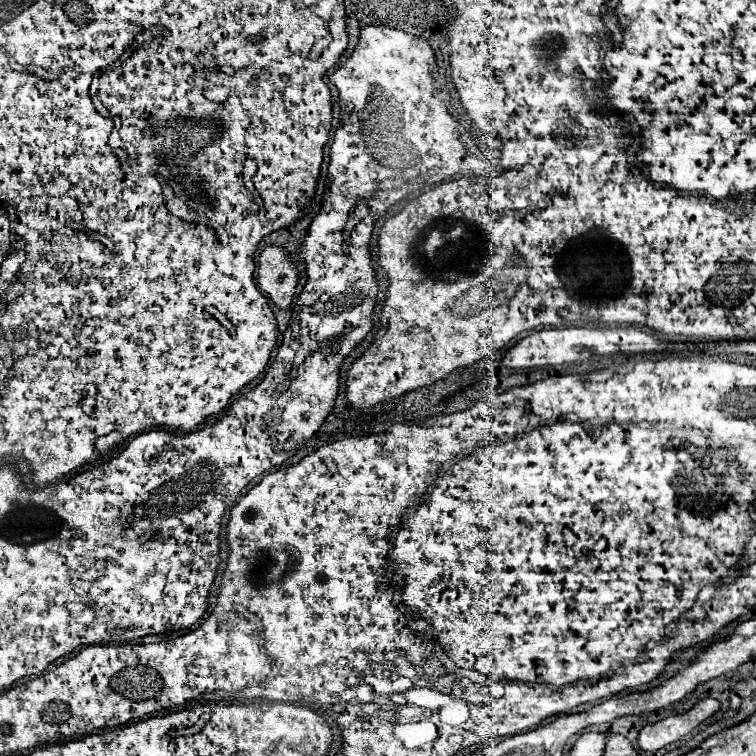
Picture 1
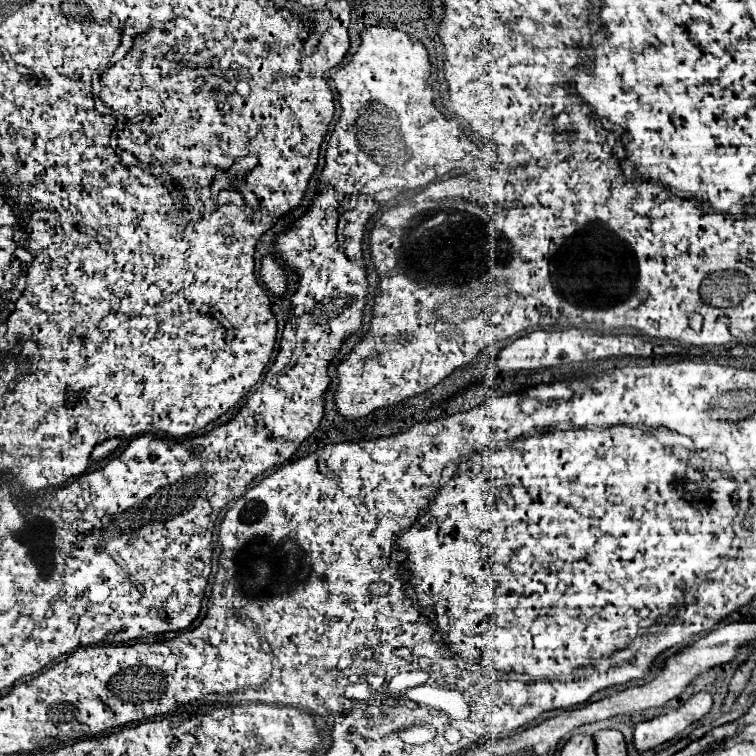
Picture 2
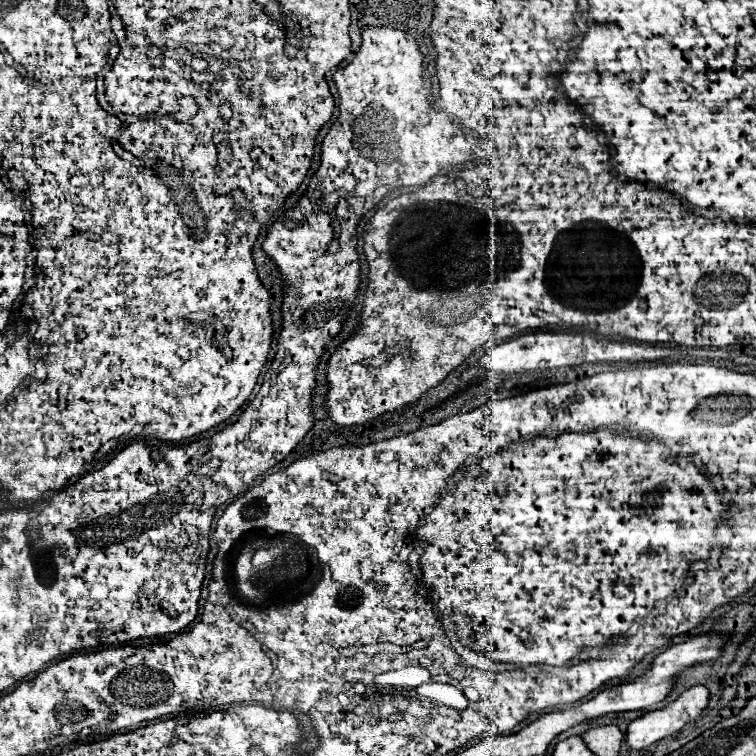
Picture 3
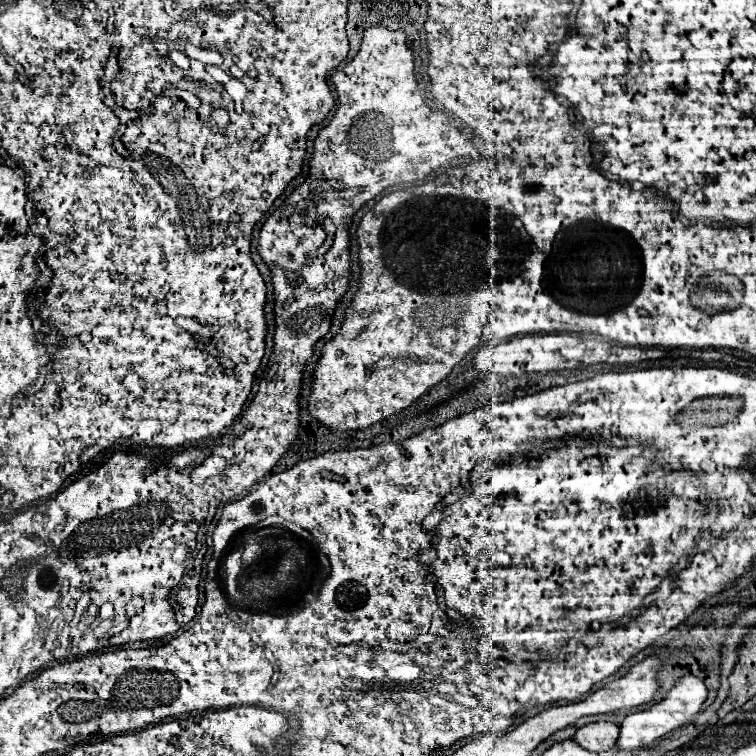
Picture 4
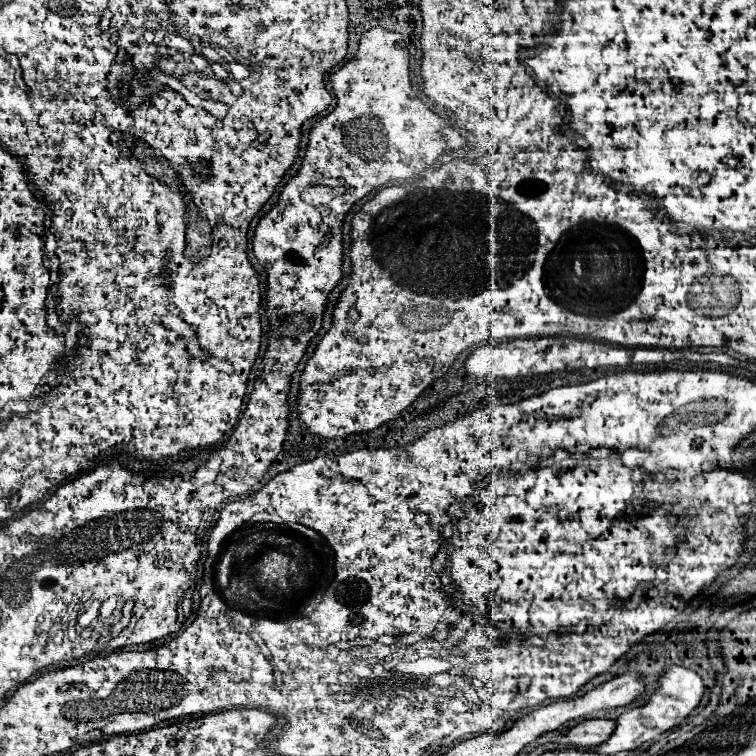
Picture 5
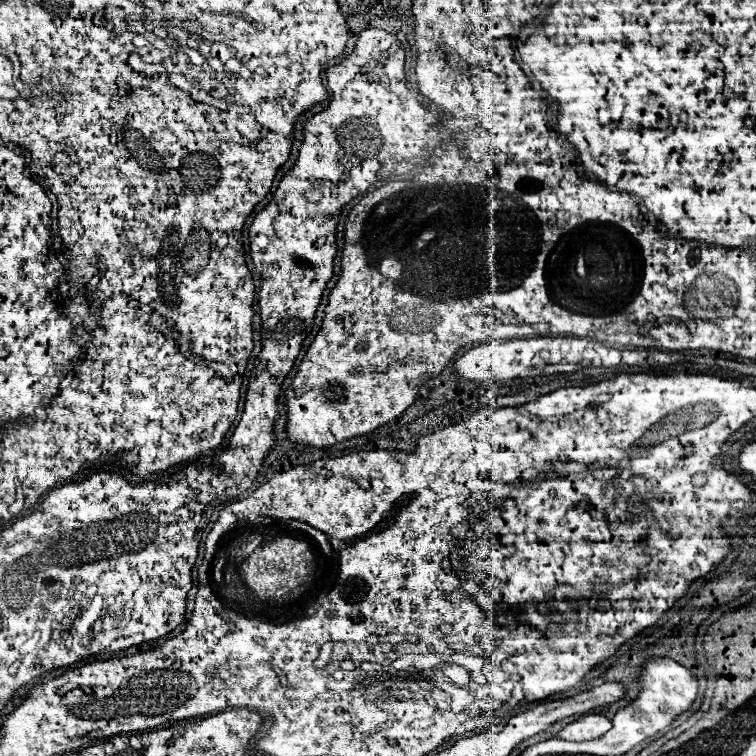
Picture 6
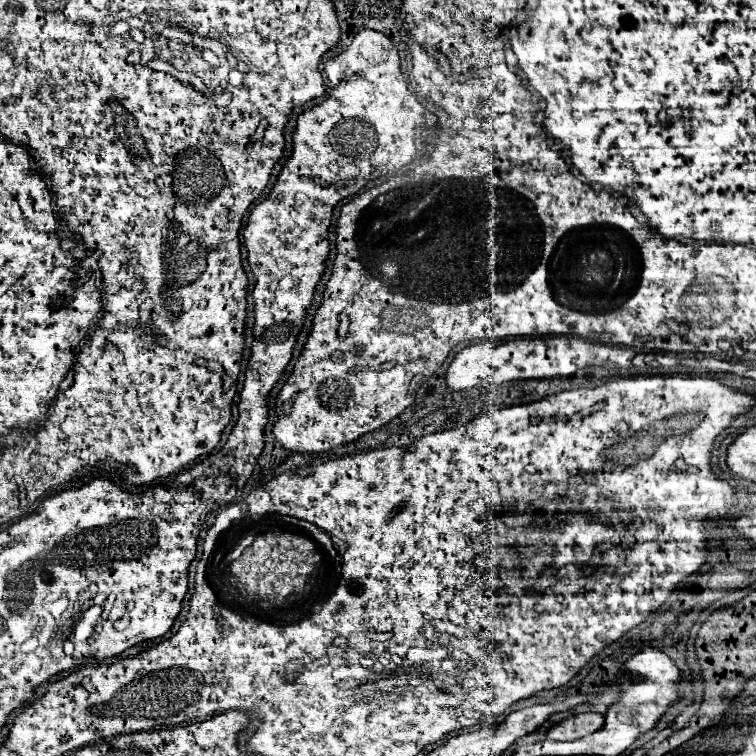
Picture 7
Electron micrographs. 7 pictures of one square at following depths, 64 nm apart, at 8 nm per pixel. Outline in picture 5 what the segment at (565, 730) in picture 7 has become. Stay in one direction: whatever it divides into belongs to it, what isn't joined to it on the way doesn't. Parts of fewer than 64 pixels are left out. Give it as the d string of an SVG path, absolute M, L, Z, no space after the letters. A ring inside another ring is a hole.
M584 720L566 734L566 742L580 746L584 750L592 750L608 740L616 728L614 720Z

